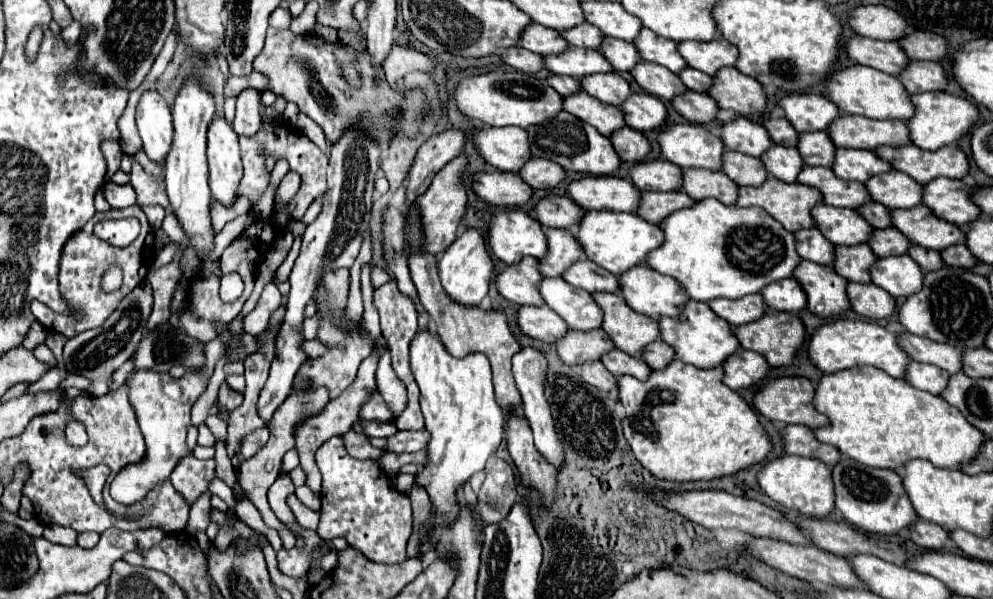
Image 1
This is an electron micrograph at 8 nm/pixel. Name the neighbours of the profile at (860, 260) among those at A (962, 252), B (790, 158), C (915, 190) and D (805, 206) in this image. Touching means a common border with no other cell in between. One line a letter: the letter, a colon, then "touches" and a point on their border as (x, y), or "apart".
A: apart
B: apart
C: apart
D: apart

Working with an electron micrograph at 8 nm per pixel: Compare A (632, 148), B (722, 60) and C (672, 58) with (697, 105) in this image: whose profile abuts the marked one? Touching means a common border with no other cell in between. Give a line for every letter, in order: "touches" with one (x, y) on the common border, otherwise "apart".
A: apart
B: apart
C: apart

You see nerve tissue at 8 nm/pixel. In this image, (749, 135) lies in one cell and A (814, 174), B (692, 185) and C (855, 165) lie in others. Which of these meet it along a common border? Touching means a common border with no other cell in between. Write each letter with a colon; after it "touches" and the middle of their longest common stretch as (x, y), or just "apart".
A: apart
B: apart
C: apart

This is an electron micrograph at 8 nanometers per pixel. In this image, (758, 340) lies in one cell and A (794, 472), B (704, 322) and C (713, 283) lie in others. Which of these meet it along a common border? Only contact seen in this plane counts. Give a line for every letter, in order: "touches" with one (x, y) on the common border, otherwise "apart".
A: apart
B: touches (736, 336)
C: apart

